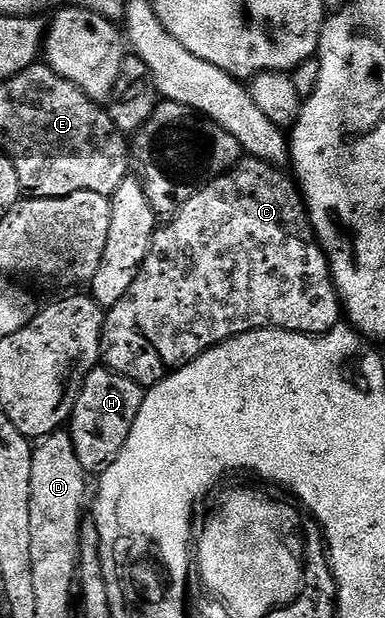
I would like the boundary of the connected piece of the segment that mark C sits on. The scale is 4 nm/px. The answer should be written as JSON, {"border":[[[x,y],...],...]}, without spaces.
{"border":[[[240,159],[239,163],[229,169],[224,176],[219,176],[213,182],[206,184],[197,194],[193,194],[193,198],[189,198],[189,202],[183,204],[183,209],[164,223],[167,224],[164,228],[163,225],[156,227],[149,254],[133,286],[129,286],[129,294],[125,294],[125,298],[121,298],[117,306],[110,308],[103,321],[101,360],[106,367],[133,382],[150,386],[160,384],[166,376],[171,375],[178,368],[184,368],[213,346],[258,328],[280,328],[286,332],[304,332],[307,336],[321,336],[340,323],[339,294],[335,291],[334,282],[331,281],[331,268],[327,264],[327,255],[324,254],[319,239],[315,236],[315,230],[311,226],[311,218],[307,214],[307,205],[302,192],[299,191],[296,181],[288,173],[287,177],[283,171],[282,167],[266,164],[263,160]]]}

